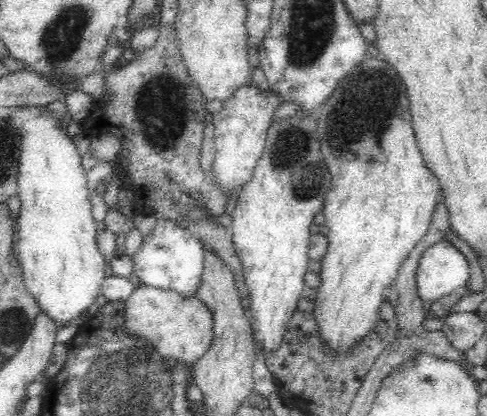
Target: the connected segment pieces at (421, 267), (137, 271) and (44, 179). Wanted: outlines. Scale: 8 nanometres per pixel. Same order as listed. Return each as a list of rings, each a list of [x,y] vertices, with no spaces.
[[[436,242],[422,252],[414,279],[418,297],[432,304],[443,296],[455,296],[460,289],[466,290],[468,261],[452,243]]]
[[[158,218],[157,222],[158,224],[152,230],[152,234],[148,234],[148,236],[143,238],[143,243],[139,251],[131,257],[133,274],[139,278],[140,284],[162,290],[176,291],[182,297],[194,297],[198,292],[199,284],[202,280],[202,273],[204,272],[205,247],[184,228],[177,226],[174,221]]]
[[[18,107],[9,116],[9,121],[21,132],[22,144],[21,153],[18,159],[18,196],[21,200],[21,207],[18,218],[18,244],[17,252],[19,254],[19,264],[22,267],[24,282],[26,289],[30,291],[30,295],[34,297],[34,301],[40,307],[40,312],[46,313],[50,319],[54,320],[56,327],[64,328],[66,326],[74,324],[73,321],[78,317],[87,317],[87,311],[94,304],[94,301],[101,292],[102,281],[107,277],[109,273],[108,261],[105,256],[100,252],[97,245],[97,232],[98,228],[96,222],[92,217],[92,206],[90,205],[89,192],[86,180],[86,170],[82,168],[81,158],[76,151],[76,146],[72,143],[72,138],[66,135],[66,130],[62,128],[62,124],[57,117],[52,116],[44,111],[40,111],[39,107]]]

